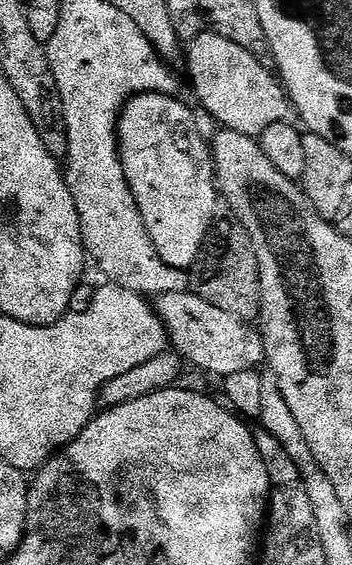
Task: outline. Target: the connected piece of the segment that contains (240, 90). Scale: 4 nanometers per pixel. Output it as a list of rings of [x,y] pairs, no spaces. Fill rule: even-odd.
[[[206,31],[188,42],[187,57],[188,53],[189,75],[197,97],[220,128],[257,139],[271,123],[279,123],[290,116],[291,102],[284,84],[261,66],[264,65],[262,58],[243,51],[239,43],[231,43],[231,39],[223,39],[223,35]]]

